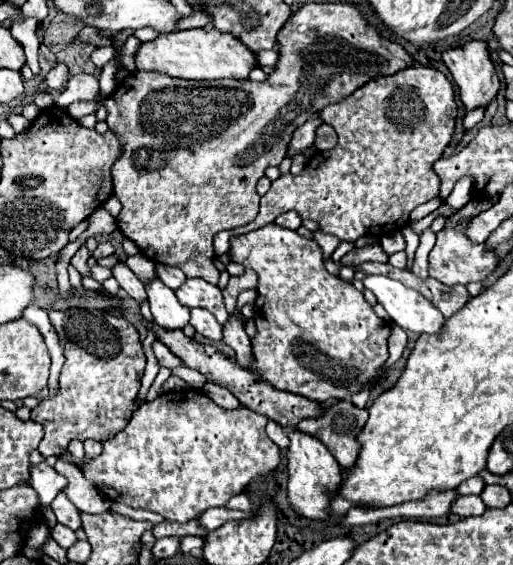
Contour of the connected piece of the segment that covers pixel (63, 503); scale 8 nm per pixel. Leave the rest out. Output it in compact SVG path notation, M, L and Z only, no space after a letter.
M60 492L54 502L52 502L52 510L58 518L60 524L72 528L72 530L78 530L82 526L82 520L80 520L80 510L68 500L68 496L64 492Z

